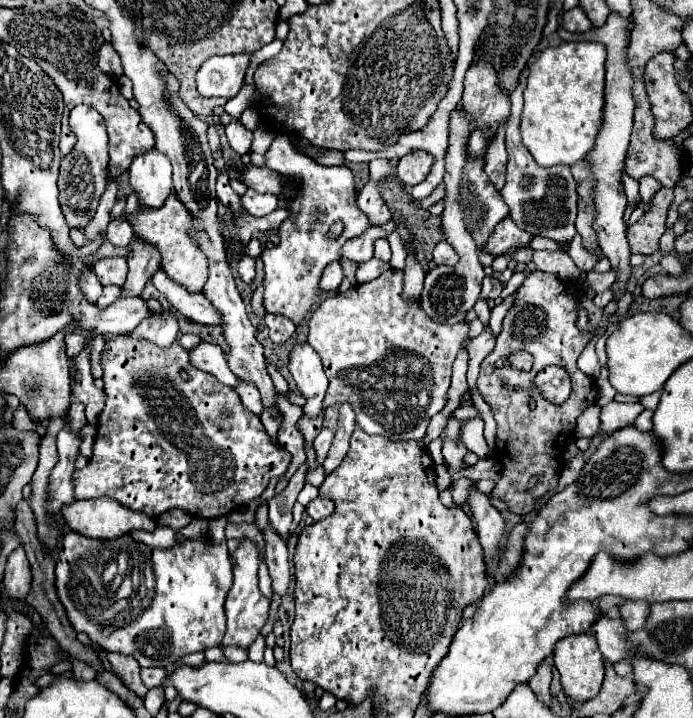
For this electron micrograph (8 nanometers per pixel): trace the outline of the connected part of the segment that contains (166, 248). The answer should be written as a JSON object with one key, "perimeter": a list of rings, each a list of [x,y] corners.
{"perimeter":[[[174,190],[170,194],[170,198],[166,198],[164,206],[160,206],[160,208],[142,206],[142,208],[134,210],[130,216],[122,214],[122,218],[126,218],[130,222],[130,226],[134,228],[134,236],[138,240],[152,244],[160,252],[160,266],[168,274],[170,280],[184,286],[190,294],[202,292],[202,288],[206,284],[206,276],[208,276],[208,258],[198,248],[198,244],[194,244],[194,238],[190,236],[190,230],[196,224],[194,216],[190,216],[190,212],[186,212],[186,206],[178,200],[178,196],[174,196]]]}

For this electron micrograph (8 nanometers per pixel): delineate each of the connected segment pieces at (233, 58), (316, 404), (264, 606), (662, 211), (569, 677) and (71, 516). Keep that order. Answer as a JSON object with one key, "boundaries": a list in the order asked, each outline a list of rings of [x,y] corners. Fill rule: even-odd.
{"boundaries":[[[[250,52],[208,58],[196,74],[198,92],[208,98],[236,96],[236,92],[244,84],[244,76],[250,66],[250,58],[252,58]]],[[[296,344],[290,354],[288,368],[300,394],[306,398],[306,404],[302,406],[304,416],[318,418],[324,410],[324,394],[328,388],[320,356],[310,348],[310,344]]],[[[242,538],[238,550],[232,554],[232,564],[234,564],[234,584],[226,596],[224,610],[226,610],[226,634],[222,640],[222,646],[238,646],[238,648],[250,648],[250,644],[258,638],[262,626],[268,622],[268,612],[270,612],[270,600],[262,596],[258,588],[258,566],[262,562],[260,548],[256,542]]],[[[660,188],[652,198],[652,208],[634,224],[628,226],[626,238],[630,250],[636,254],[654,254],[660,250],[660,236],[666,230],[666,214],[674,200],[670,188]]],[[[584,632],[584,634],[574,634],[558,640],[558,644],[554,646],[554,666],[560,672],[560,682],[566,696],[570,696],[572,700],[584,702],[594,698],[600,692],[604,680],[604,660],[602,654],[598,652],[598,644],[592,634]]],[[[94,498],[94,500],[74,500],[72,504],[62,506],[62,518],[66,520],[66,524],[74,530],[80,532],[88,538],[100,538],[100,540],[110,540],[110,538],[118,538],[124,536],[132,530],[154,530],[156,522],[152,518],[148,518],[142,512],[134,512],[124,508],[122,504],[118,504],[116,500],[110,498]]]]}

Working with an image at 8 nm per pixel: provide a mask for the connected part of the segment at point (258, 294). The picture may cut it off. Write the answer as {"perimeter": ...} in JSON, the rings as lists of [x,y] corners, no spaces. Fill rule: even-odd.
{"perimeter":[[[263,281],[261,285],[253,292],[252,295],[252,309],[253,312],[259,316],[264,317],[265,310],[263,307],[263,295],[264,295],[264,285]]]}

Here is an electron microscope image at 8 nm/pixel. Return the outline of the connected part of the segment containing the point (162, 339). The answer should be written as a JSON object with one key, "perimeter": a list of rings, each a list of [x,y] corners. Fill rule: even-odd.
{"perimeter":[[[170,312],[152,314],[130,336],[134,336],[134,340],[146,340],[160,348],[168,348],[178,336],[178,322]]]}

